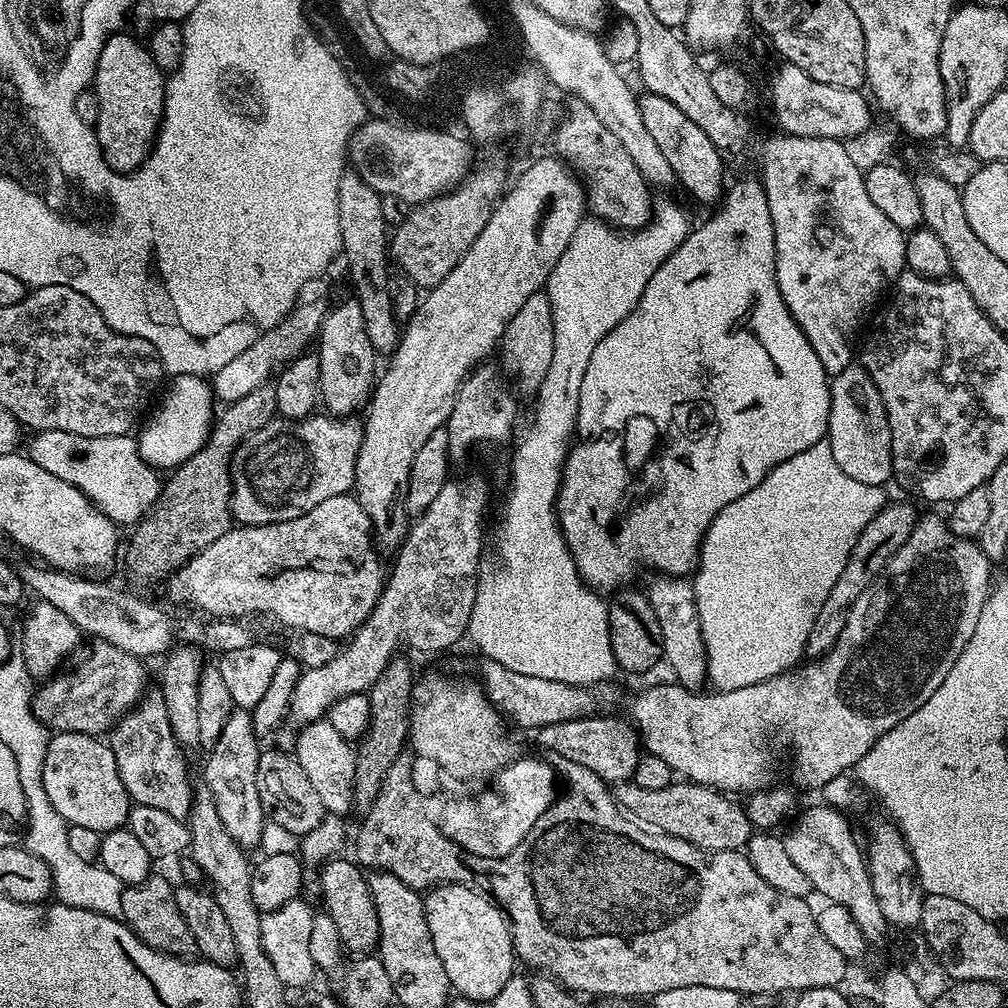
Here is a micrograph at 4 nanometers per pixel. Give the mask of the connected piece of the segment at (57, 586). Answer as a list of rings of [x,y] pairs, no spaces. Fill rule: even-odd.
[[[32,562],[36,564],[22,563],[17,567],[17,572],[24,586],[34,596],[41,600],[48,601],[52,606],[56,606],[61,610],[76,626],[80,628],[81,633],[90,634],[91,639],[104,640],[112,646],[117,646],[120,650],[134,654],[141,658],[147,656],[158,656],[167,653],[173,645],[174,628],[169,616],[158,607],[110,584],[98,582],[86,576],[77,576],[73,573],[63,572],[57,568],[49,568],[40,562]]]

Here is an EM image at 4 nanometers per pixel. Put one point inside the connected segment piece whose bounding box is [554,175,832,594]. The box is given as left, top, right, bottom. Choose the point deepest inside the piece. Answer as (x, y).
(685, 406)

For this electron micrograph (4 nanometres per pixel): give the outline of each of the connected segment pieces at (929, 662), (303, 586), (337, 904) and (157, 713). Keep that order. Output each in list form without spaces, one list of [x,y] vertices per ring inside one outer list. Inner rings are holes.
[[[921,515],[907,542],[891,556],[876,580],[870,582],[870,586],[866,590],[862,590],[862,594],[858,594],[858,598],[850,606],[846,626],[842,626],[842,634],[838,636],[838,642],[834,642],[834,646],[824,656],[808,662],[808,665],[800,673],[796,673],[796,670],[781,672],[780,675],[758,682],[754,686],[742,686],[738,690],[730,690],[729,692],[693,690],[683,688],[681,684],[669,682],[669,684],[656,684],[653,688],[638,693],[633,698],[627,715],[642,741],[643,751],[649,756],[662,758],[662,762],[666,762],[666,766],[670,766],[673,773],[685,781],[705,784],[708,788],[723,790],[728,794],[737,794],[736,792],[751,794],[763,790],[773,783],[772,775],[776,772],[776,752],[782,748],[792,747],[793,778],[804,788],[822,789],[824,784],[830,782],[832,778],[838,778],[839,775],[855,769],[860,759],[874,746],[874,742],[878,742],[878,738],[882,738],[882,734],[894,730],[894,726],[898,726],[898,722],[910,718],[910,714],[914,714],[914,710],[918,710],[918,706],[928,703],[930,694],[934,694],[934,690],[938,690],[938,686],[942,686],[942,682],[946,682],[946,674],[950,674],[954,662],[958,662],[962,650],[966,650],[970,638],[974,638],[978,618],[982,618],[984,603],[988,601],[990,585],[993,583],[992,568],[993,565],[986,558],[986,554],[982,554],[979,543],[975,539],[954,534],[948,528],[948,521],[943,515]]]
[[[355,495],[335,496],[334,498],[326,498],[326,502],[318,502],[318,506],[314,506],[314,510],[310,510],[306,514],[302,514],[293,520],[286,522],[274,522],[273,524],[242,524],[229,528],[226,534],[222,534],[222,538],[218,538],[218,542],[210,542],[210,546],[206,546],[206,550],[196,552],[186,561],[180,568],[177,568],[167,581],[166,587],[168,592],[176,600],[189,600],[196,608],[201,608],[212,618],[241,618],[255,617],[261,612],[264,616],[273,616],[280,624],[285,624],[288,628],[296,628],[300,632],[309,632],[310,634],[318,634],[325,636],[334,641],[339,641],[340,636],[348,638],[355,633],[356,629],[361,627],[364,619],[372,614],[374,606],[380,601],[380,593],[386,587],[386,564],[380,561],[377,545],[374,543],[374,533],[372,523],[366,514],[366,510],[362,510],[359,500]]]
[[[333,858],[319,869],[320,881],[319,899],[324,899],[323,911],[334,920],[337,926],[338,938],[341,945],[353,954],[368,954],[379,945],[380,931],[378,930],[378,910],[374,906],[374,898],[370,894],[368,876],[359,864],[351,859]]]
[[[145,695],[131,712],[127,712],[110,730],[110,743],[114,762],[118,764],[118,774],[122,786],[126,786],[128,799],[133,805],[154,806],[154,810],[163,810],[174,818],[187,821],[188,812],[192,809],[194,784],[188,781],[188,764],[184,761],[182,745],[172,733],[164,702],[159,695]]]

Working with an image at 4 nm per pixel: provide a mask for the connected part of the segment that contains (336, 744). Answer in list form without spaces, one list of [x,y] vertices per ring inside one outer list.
[[[321,718],[303,725],[295,733],[294,755],[302,766],[302,770],[306,770],[306,778],[310,778],[318,798],[322,798],[325,813],[347,817],[348,811],[353,811],[354,808],[352,787],[356,777],[357,758],[357,753],[350,741],[342,738],[338,730],[334,730],[334,726],[330,726],[327,718]]]

